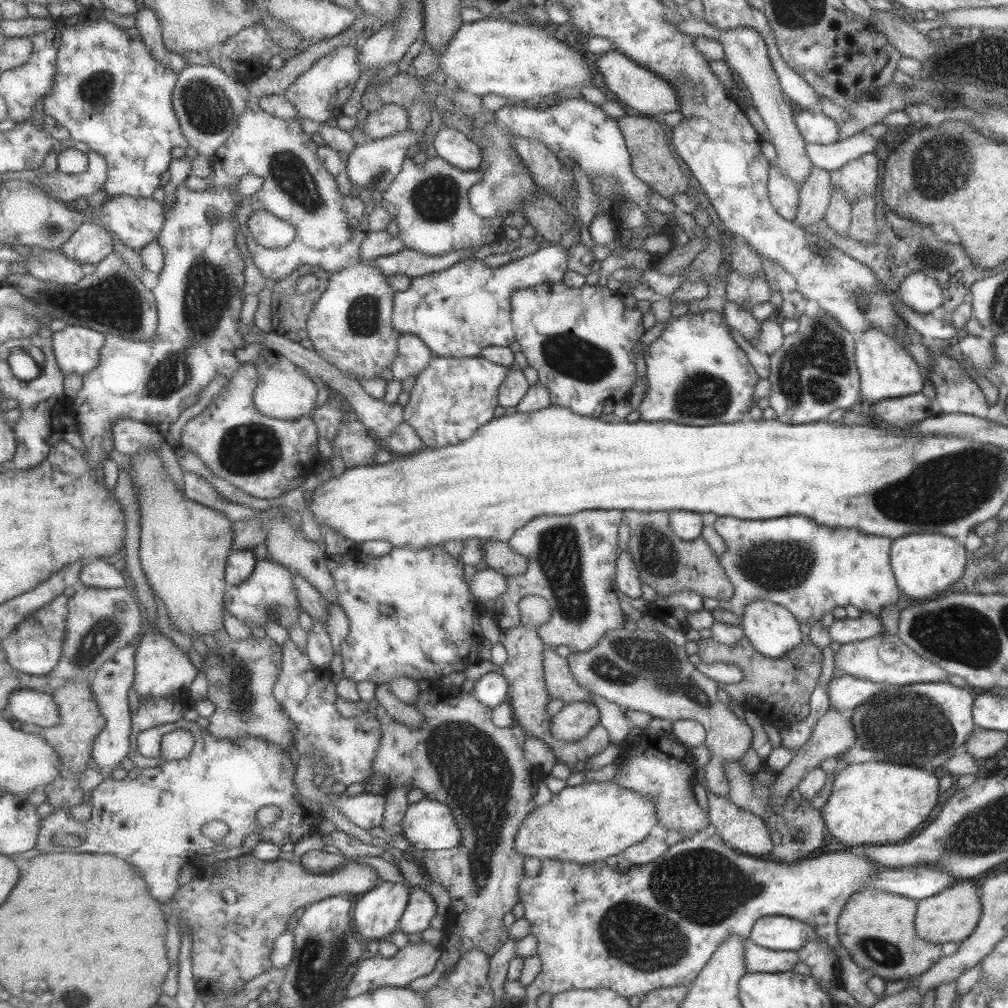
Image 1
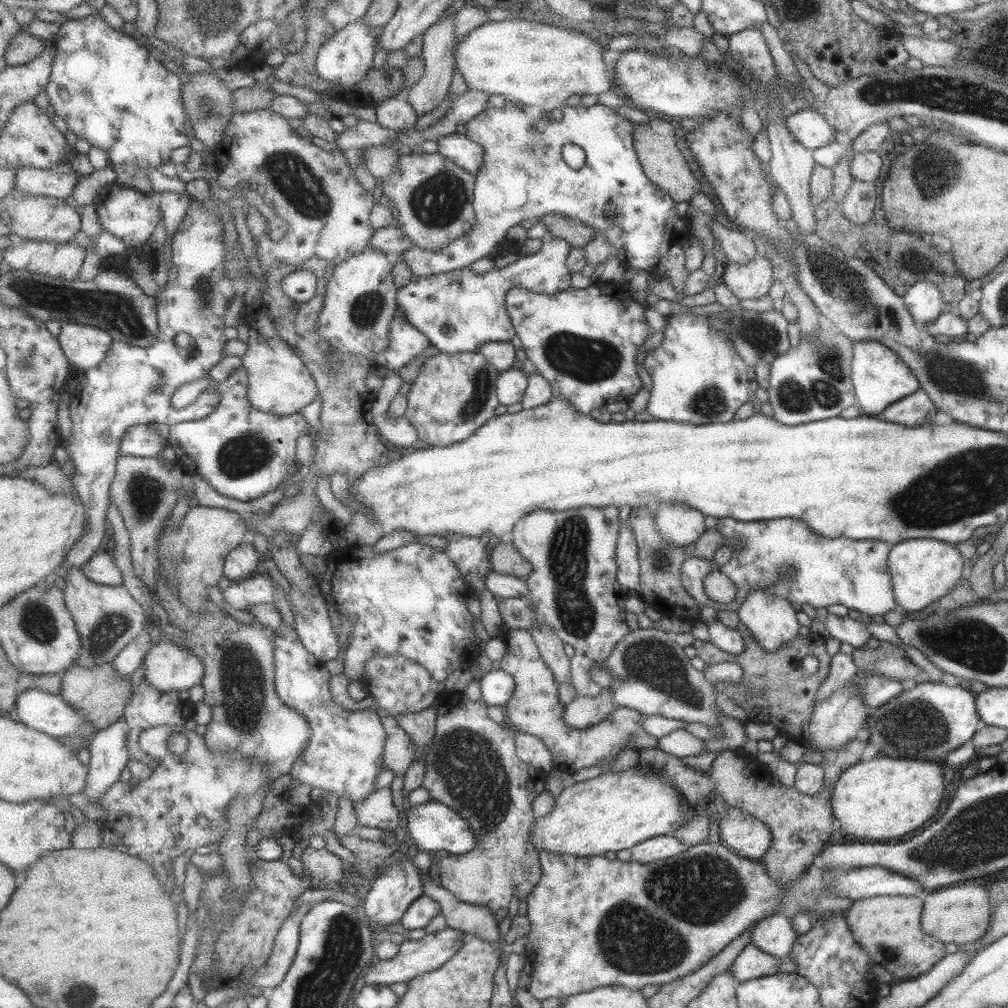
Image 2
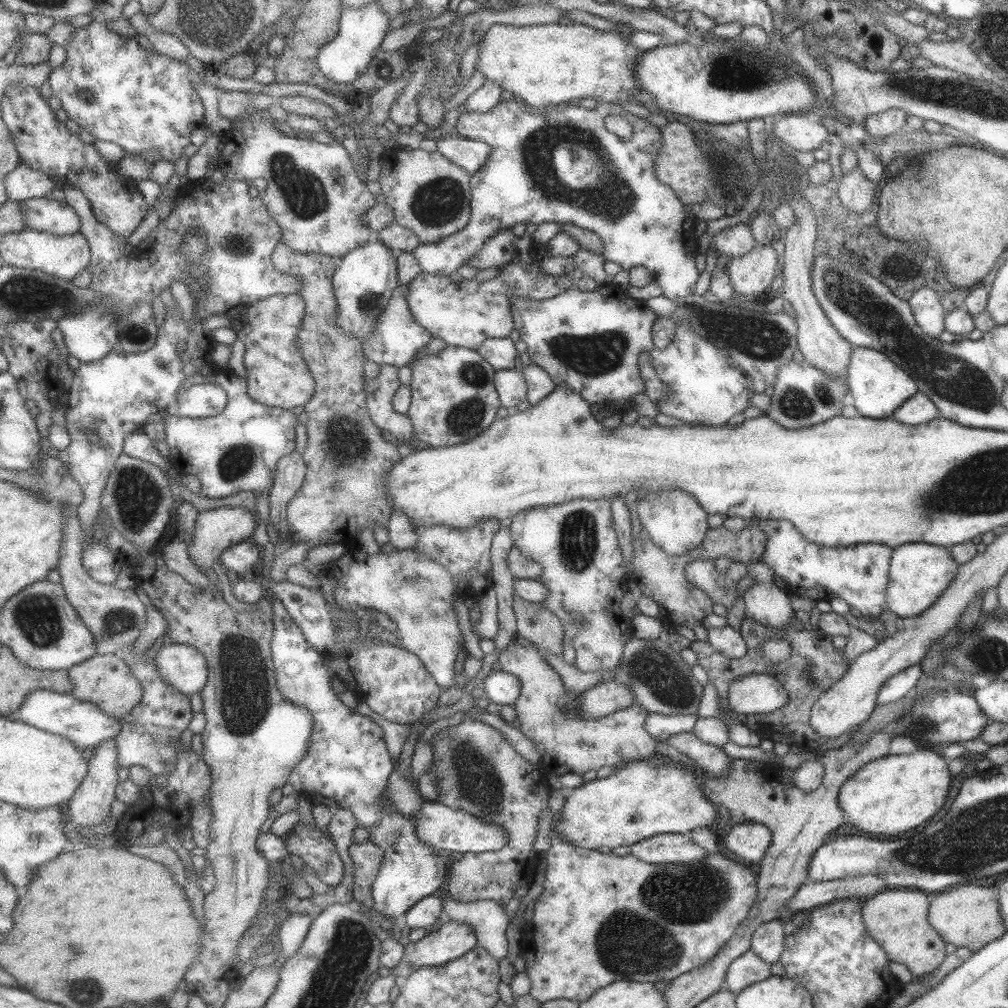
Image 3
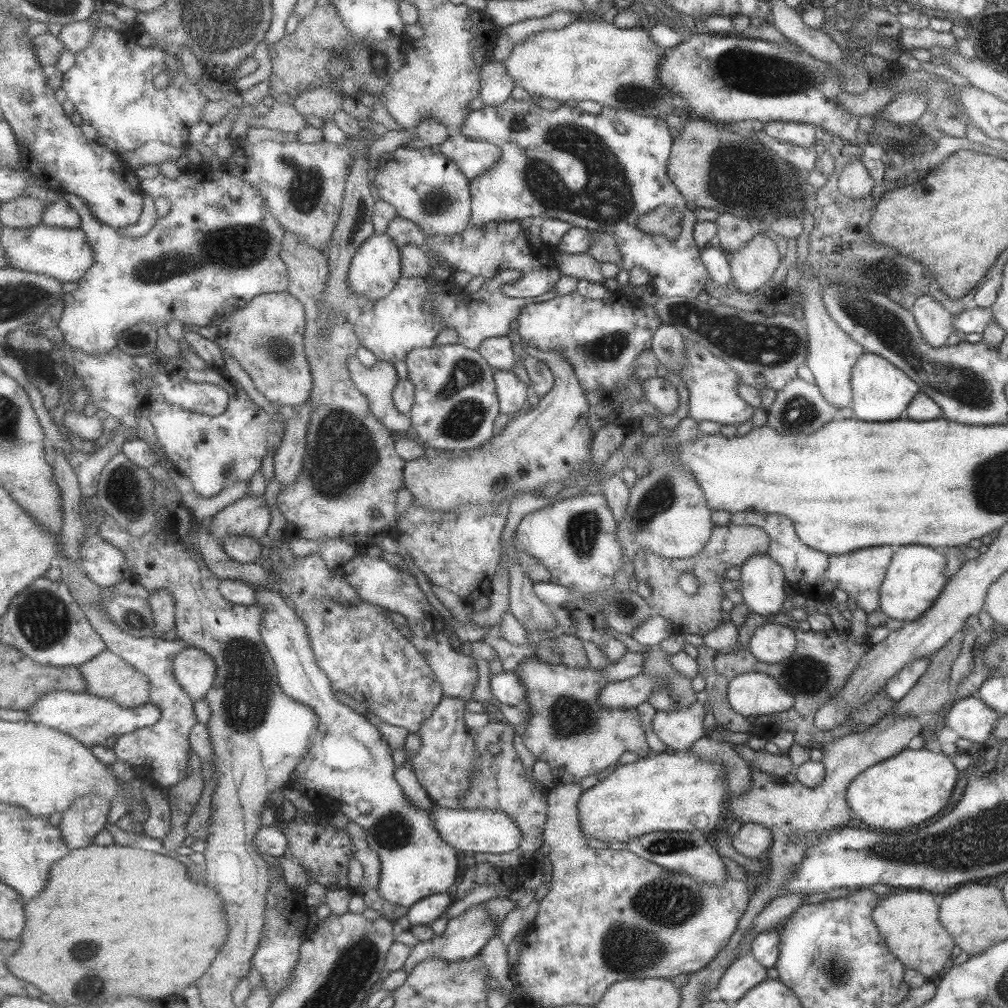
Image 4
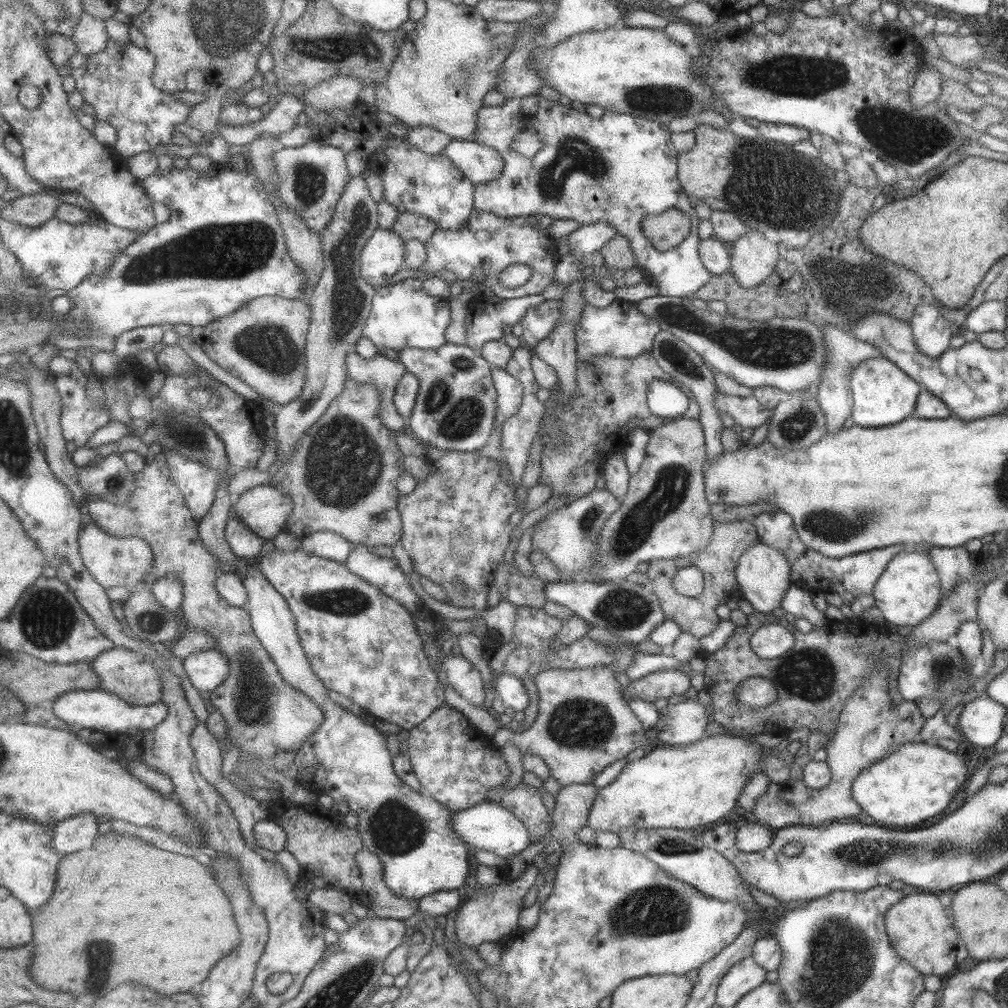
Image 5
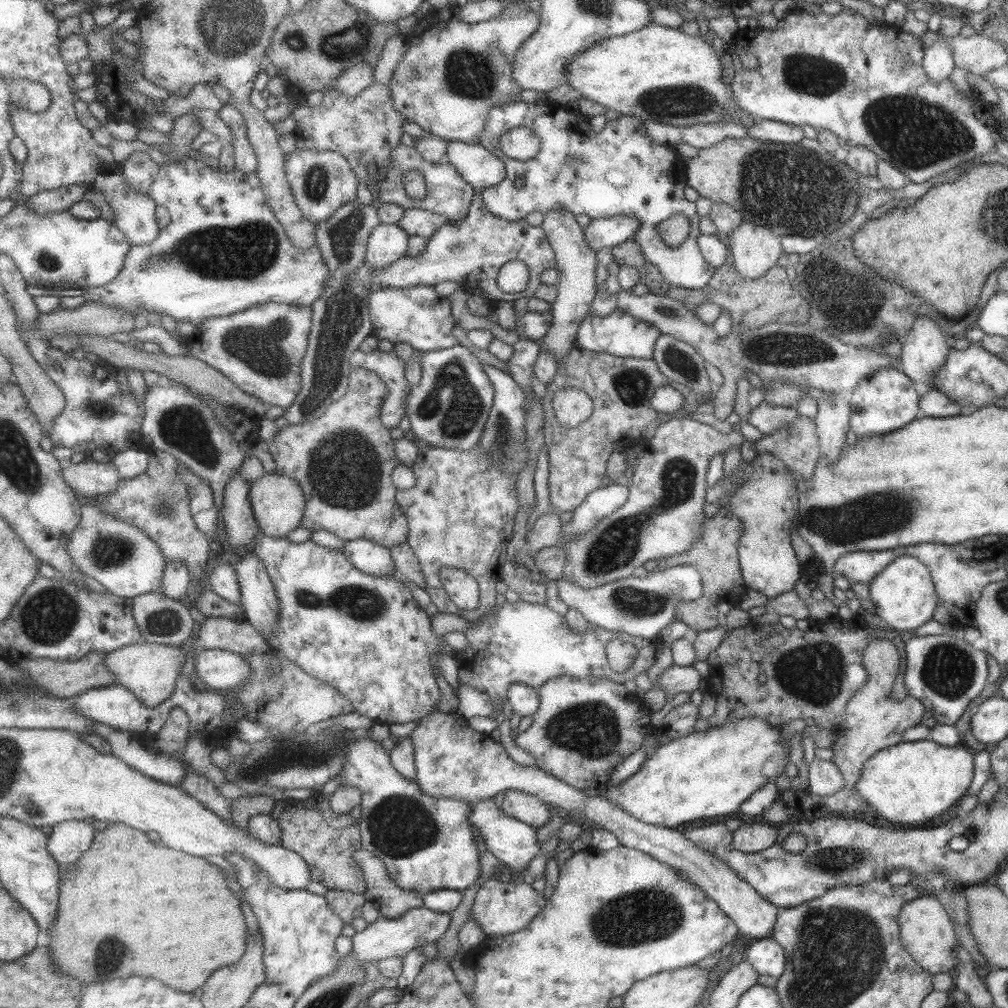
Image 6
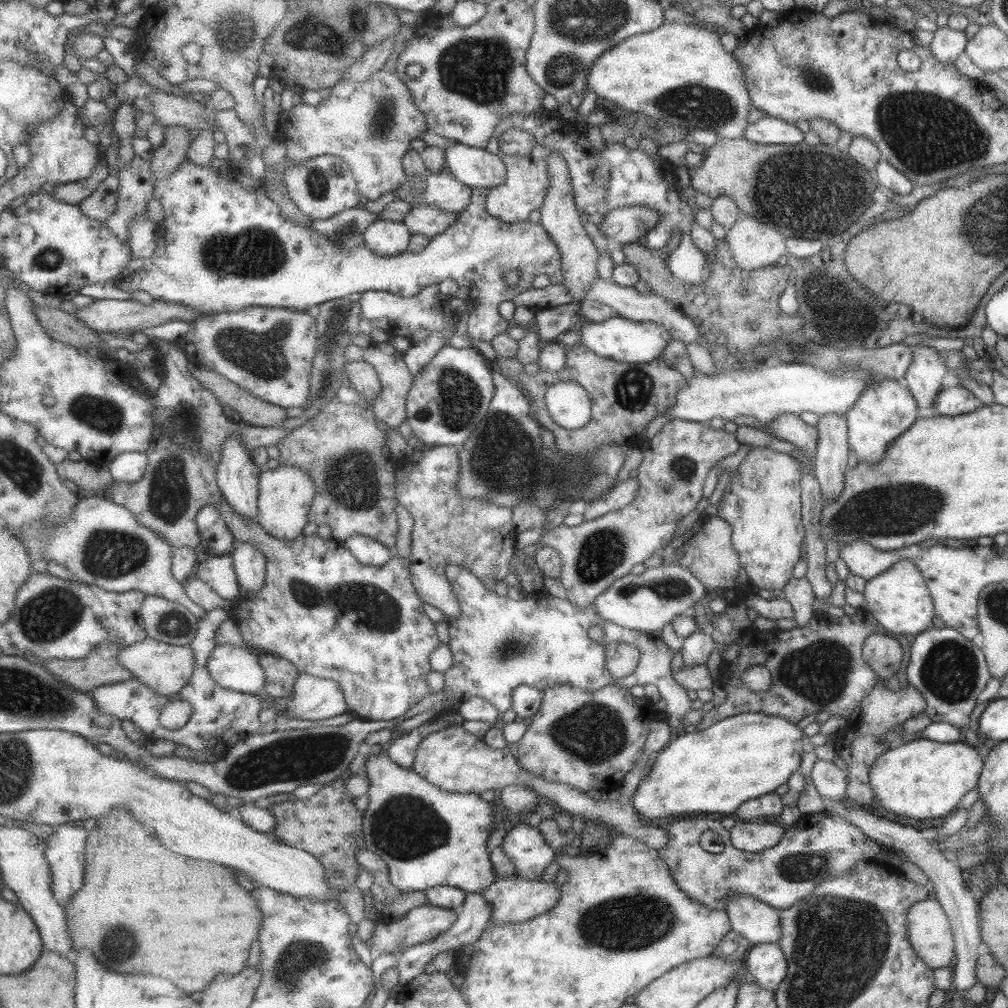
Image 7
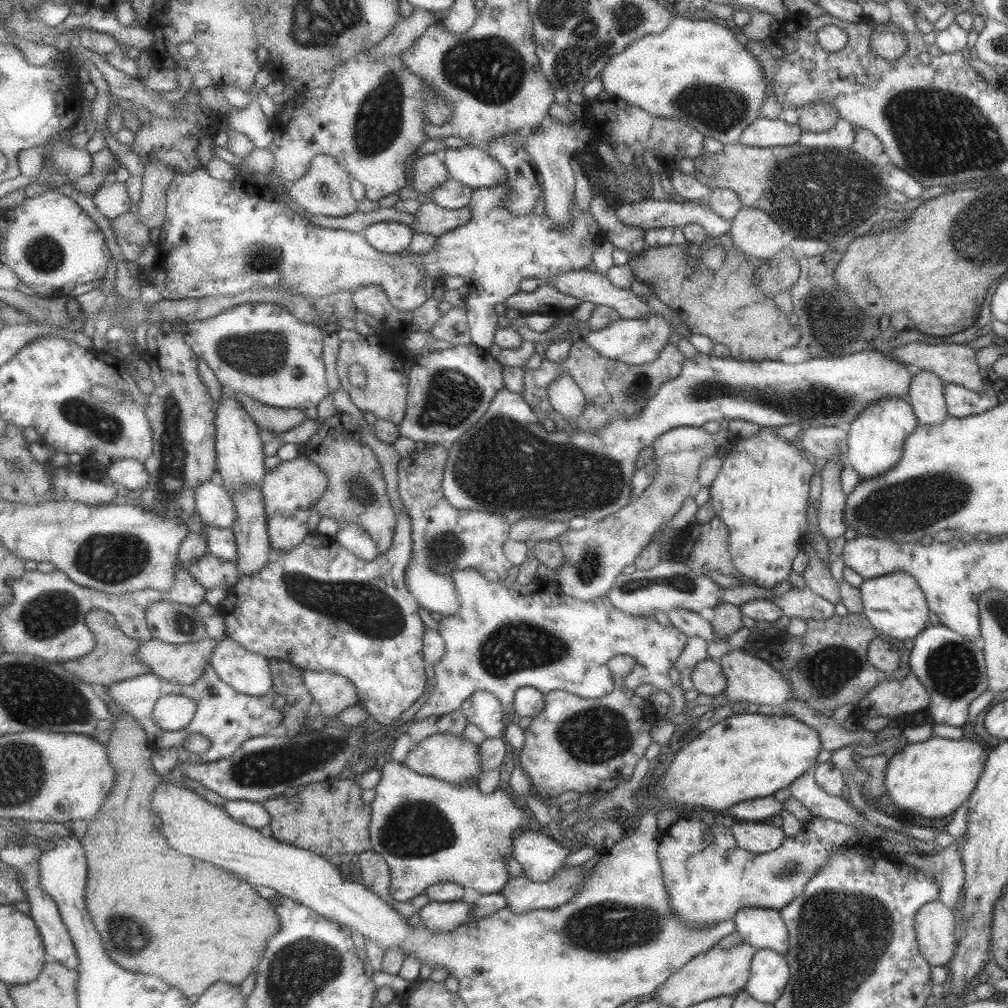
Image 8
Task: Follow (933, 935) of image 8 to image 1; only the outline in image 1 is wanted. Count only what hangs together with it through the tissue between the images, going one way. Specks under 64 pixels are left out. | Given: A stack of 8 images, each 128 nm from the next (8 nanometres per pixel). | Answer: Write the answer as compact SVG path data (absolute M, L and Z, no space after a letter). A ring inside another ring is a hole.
M877 889L854 892L836 918L840 945L859 968L868 970L872 976L878 976L887 984L891 980L902 982L918 977L943 954L941 944L931 944L915 934L916 904L917 900Z

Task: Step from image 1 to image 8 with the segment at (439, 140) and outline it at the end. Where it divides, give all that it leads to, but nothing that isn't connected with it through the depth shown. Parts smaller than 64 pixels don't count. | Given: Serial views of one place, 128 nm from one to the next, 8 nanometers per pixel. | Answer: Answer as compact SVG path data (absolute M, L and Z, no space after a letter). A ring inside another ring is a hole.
M486 147L449 148L442 157L451 178L474 190L505 185L509 182L504 164L487 152Z

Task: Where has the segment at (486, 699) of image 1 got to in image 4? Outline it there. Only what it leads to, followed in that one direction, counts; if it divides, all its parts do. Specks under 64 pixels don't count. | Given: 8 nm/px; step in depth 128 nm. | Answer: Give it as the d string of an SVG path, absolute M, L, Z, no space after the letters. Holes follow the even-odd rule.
M501 671L490 679L493 689L493 700L517 706L525 702L528 688L522 678L514 671Z

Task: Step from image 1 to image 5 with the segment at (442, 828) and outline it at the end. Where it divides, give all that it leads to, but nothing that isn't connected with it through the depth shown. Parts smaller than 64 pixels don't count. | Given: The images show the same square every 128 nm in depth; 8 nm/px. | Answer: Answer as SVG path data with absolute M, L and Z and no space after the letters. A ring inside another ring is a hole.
M487 801L471 809L452 814L453 830L473 851L487 850L503 858L519 854L531 842L528 826L512 810L497 802Z

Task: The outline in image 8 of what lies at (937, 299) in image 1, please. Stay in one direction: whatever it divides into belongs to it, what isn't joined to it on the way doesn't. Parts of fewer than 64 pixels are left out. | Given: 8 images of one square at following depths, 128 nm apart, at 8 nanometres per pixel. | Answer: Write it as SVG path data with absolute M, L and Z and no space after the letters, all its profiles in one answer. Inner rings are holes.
M923 369L911 377L906 398L919 425L939 424L948 415L943 387L944 384L937 375Z

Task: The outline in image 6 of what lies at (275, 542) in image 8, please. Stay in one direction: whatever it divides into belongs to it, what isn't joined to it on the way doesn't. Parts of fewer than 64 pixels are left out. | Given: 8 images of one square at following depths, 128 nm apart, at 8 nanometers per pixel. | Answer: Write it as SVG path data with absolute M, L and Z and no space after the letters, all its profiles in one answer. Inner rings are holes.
M267 473L251 484L252 507L262 533L272 537L286 537L291 530L301 526L306 511L306 498L301 485L290 476Z

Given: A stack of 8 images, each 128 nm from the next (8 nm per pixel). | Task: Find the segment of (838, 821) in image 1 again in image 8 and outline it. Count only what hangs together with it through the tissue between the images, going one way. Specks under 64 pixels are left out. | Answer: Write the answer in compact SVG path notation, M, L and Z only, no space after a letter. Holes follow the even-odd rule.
M931 736L928 740L902 745L888 756L884 768L885 793L903 810L913 810L925 818L943 818L965 803L975 788L987 754L979 738L949 740Z

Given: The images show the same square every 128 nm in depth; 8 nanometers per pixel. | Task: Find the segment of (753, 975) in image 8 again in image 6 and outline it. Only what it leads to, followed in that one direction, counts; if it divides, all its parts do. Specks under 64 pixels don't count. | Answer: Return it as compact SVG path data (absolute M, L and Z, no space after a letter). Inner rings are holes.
M769 937L755 940L745 951L745 958L758 975L777 978L785 968L784 950Z

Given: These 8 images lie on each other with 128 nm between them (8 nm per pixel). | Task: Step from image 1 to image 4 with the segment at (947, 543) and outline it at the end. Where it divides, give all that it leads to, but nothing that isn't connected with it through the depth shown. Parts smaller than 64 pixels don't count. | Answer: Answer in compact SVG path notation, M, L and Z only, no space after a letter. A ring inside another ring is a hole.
M927 546L895 548L879 587L879 608L889 619L911 622L922 616L939 597L945 587L946 558L940 549Z

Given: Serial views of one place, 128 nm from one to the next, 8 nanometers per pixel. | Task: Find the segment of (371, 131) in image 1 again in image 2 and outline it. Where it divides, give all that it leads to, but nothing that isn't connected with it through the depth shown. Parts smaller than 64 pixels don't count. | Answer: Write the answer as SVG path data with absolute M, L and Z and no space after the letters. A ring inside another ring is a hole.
M401 98L387 99L376 108L376 123L393 131L406 131L415 125L417 111L411 107L409 100Z

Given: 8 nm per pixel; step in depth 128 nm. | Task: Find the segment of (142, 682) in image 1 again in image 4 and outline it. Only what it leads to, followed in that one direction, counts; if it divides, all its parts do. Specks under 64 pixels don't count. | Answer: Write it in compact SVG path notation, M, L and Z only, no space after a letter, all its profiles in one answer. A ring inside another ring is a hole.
M189 647L175 658L174 671L177 682L193 700L205 700L217 676L217 663L205 650Z

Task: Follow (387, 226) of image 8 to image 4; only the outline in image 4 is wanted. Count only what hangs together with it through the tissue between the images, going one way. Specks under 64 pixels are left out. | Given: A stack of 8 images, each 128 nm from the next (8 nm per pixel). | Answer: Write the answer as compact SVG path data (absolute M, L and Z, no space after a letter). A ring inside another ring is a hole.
M376 232L359 248L357 256L352 261L346 281L353 292L368 298L371 300L371 306L374 306L375 303L392 293L402 275L401 248L395 243L392 236Z

